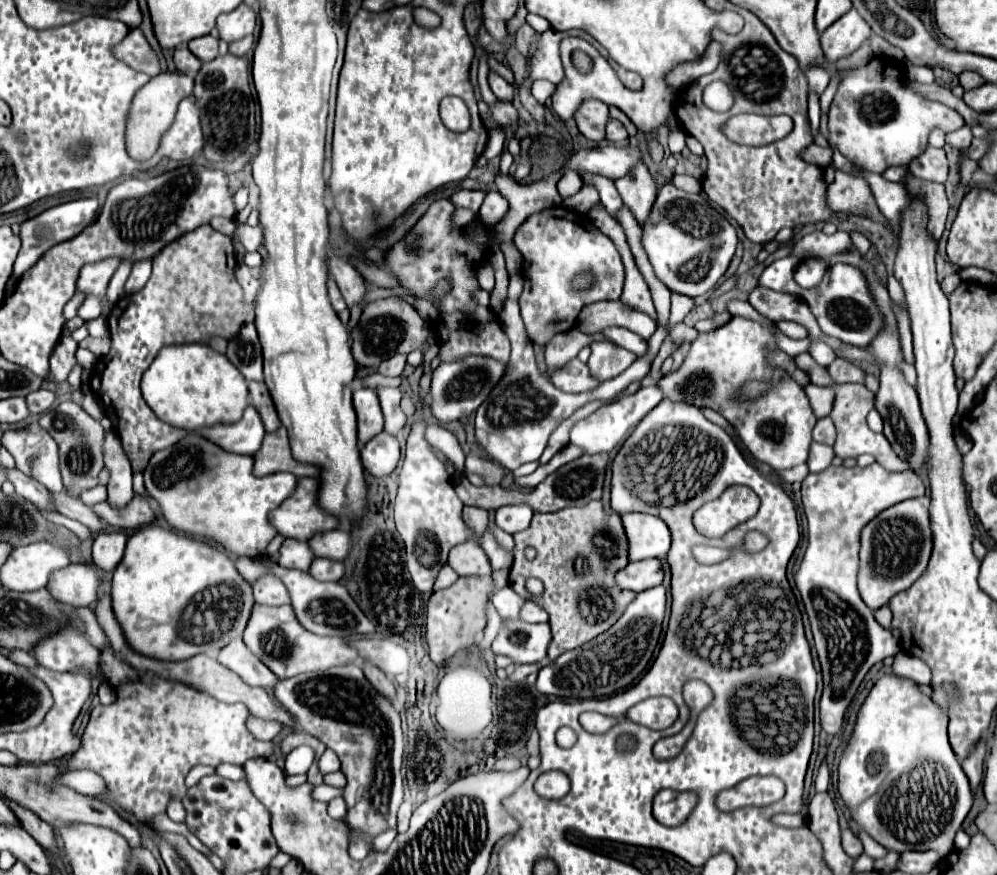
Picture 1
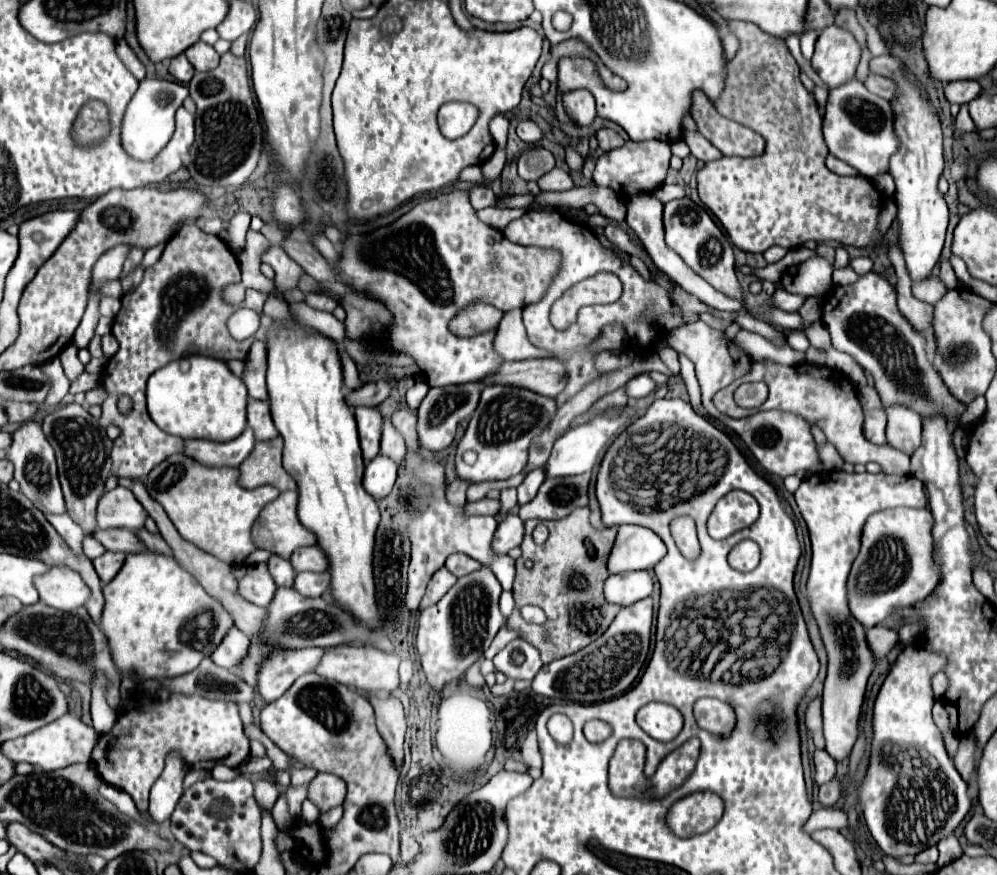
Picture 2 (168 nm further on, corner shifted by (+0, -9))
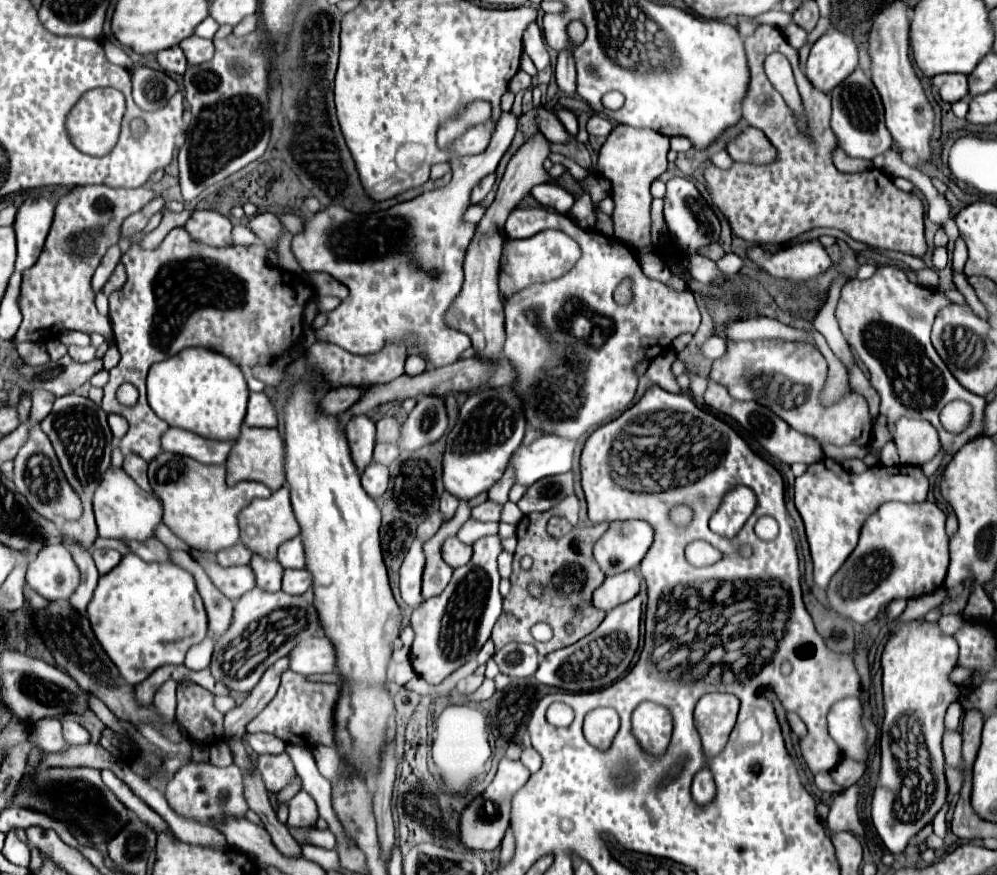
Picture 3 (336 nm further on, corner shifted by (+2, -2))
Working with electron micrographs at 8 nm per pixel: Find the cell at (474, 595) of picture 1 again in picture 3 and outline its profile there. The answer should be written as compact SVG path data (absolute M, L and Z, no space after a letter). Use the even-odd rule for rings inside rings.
M497 535L481 537L473 545L473 557L467 565L457 567L445 591L437 597L421 603L411 615L411 627L415 639L411 645L411 665L419 677L431 685L439 685L447 675L475 657L485 641L491 637L491 629L501 615L499 573L497 555L501 553L501 541Z

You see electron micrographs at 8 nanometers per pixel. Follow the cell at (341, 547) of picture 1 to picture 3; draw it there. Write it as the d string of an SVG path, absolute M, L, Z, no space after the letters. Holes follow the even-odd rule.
M293 537L281 545L277 553L277 561L281 563L283 569L303 569L305 567L305 551L301 537Z

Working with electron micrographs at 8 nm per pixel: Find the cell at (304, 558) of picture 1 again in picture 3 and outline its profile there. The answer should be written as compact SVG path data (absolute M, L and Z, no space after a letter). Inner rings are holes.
M259 555L251 557L249 567L253 569L257 577L257 587L275 593L281 589L281 577L283 577L283 567L277 561L265 561Z

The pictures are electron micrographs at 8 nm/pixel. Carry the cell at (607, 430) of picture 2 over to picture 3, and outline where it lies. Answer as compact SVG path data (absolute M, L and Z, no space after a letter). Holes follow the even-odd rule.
M543 435L529 445L521 445L511 455L511 467L517 485L533 485L543 477L553 477L571 471L575 441L557 435Z

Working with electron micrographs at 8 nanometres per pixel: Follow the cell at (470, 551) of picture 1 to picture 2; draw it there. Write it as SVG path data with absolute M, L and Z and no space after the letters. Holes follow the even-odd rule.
M451 554L451 556L447 558L445 566L447 566L447 570L449 570L451 574L455 574L457 578L467 576L467 574L471 574L471 572L475 572L475 570L481 568L481 564L479 564L477 560L469 558L469 556L465 556L465 554Z

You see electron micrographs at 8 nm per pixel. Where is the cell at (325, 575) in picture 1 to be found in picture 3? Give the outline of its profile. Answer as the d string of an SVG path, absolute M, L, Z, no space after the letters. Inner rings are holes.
M285 569L283 591L289 595L303 595L311 587L311 575L307 569Z

